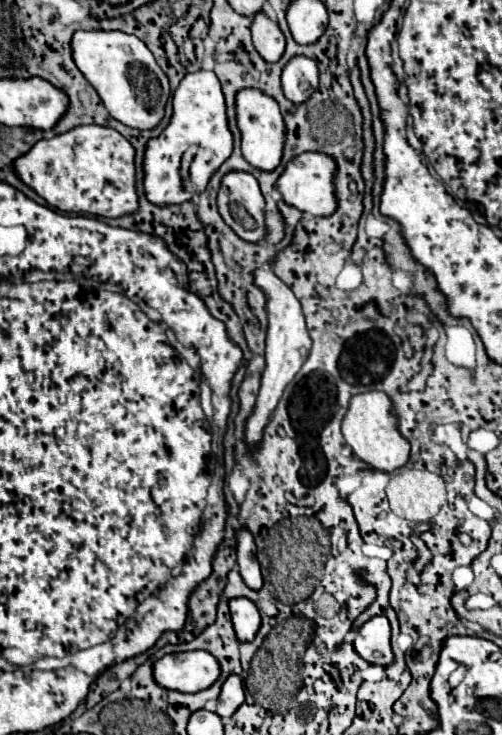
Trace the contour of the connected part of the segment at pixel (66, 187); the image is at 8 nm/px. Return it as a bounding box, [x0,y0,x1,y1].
[13,124,137,218]

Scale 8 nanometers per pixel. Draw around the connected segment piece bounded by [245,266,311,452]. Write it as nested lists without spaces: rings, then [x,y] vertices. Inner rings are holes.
[[[265,266],[261,270],[253,270],[253,284],[261,288],[265,294],[265,310],[267,310],[269,326],[267,326],[267,338],[265,338],[267,348],[265,348],[265,370],[261,374],[261,388],[255,400],[255,408],[245,422],[245,442],[249,452],[253,452],[253,446],[261,444],[263,432],[275,412],[275,406],[283,394],[283,388],[299,372],[299,368],[303,366],[311,350],[311,338],[307,334],[305,318],[295,294]]]

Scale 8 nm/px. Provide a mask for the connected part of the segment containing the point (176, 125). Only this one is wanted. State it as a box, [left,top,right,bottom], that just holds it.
[143,70,233,206]

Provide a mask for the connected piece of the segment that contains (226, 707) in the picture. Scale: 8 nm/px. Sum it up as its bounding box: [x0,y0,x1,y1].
[217,674,245,718]

